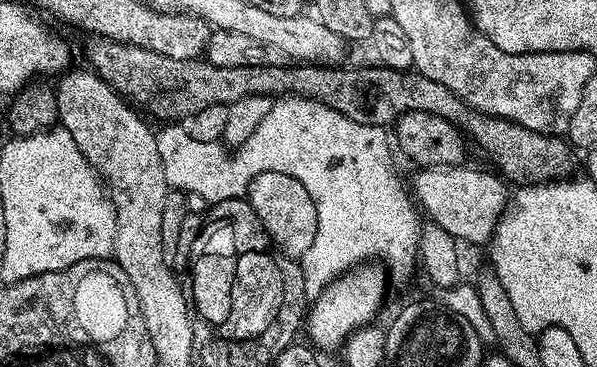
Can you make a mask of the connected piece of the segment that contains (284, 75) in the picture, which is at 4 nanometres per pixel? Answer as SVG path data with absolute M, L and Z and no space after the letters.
M103 36L88 41L87 60L93 71L118 96L122 96L148 117L156 116L163 120L159 122L183 122L199 110L204 110L205 106L217 103L229 105L250 96L304 96L310 100L319 100L325 106L345 114L345 118L353 118L353 122L378 128L394 125L407 112L437 114L437 118L445 118L470 139L472 136L495 162L494 167L508 181L516 180L516 185L519 186L558 182L574 173L571 171L575 168L576 153L566 139L546 136L499 116L479 112L457 98L457 94L453 94L449 86L441 86L441 82L433 82L433 78L425 78L414 70L398 72L382 66L347 68L348 66L320 66L306 62L299 62L294 66L263 64L259 68L229 66L225 62L210 64L207 58L165 58L165 54L153 54L153 50L141 50L141 46L129 46L116 40L107 40Z

